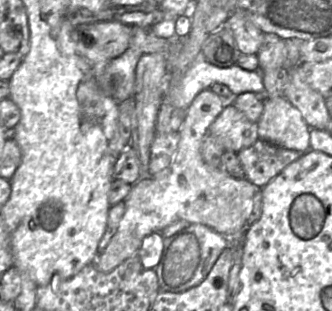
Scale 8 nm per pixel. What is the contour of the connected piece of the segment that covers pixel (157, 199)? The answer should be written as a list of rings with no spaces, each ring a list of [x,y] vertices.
[[[210,89],[201,91],[192,101],[185,112],[182,127],[179,131],[178,149],[171,164],[166,169],[154,175],[144,174],[140,180],[132,185],[131,191],[125,199],[126,210],[120,220],[115,235],[103,252],[97,256],[97,268],[100,272],[109,273],[126,259],[138,253],[144,239],[155,232],[162,232],[178,220],[185,220],[190,224],[202,224],[222,235],[237,233],[247,224],[251,213],[253,196],[260,188],[248,179],[236,179],[226,174],[222,168],[208,165],[201,155],[201,144],[213,121],[223,111],[226,101]]]

